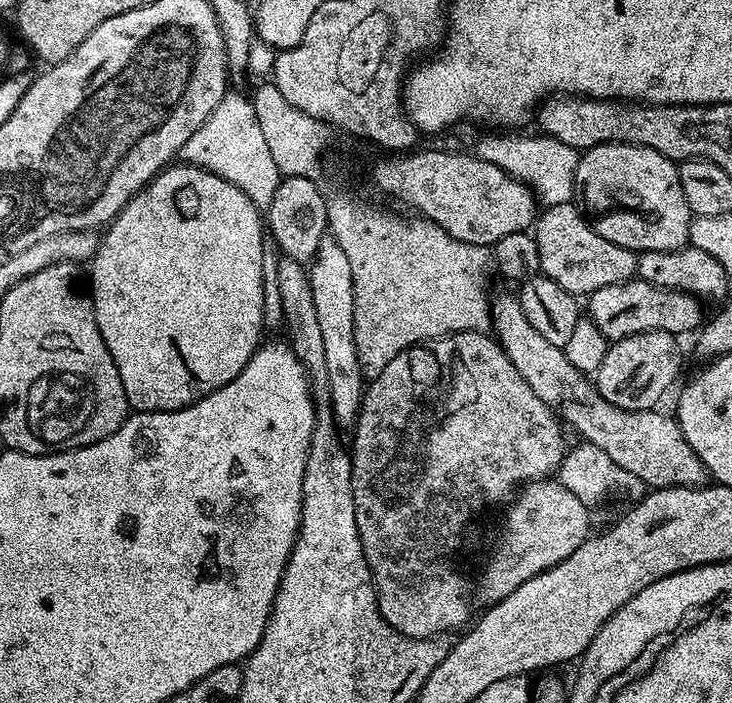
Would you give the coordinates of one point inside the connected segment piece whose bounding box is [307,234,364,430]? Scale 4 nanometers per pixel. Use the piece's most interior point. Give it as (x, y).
(331, 279)

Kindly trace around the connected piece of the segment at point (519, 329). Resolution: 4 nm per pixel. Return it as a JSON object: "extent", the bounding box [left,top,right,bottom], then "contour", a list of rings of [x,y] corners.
{"extent":[490,293,709,490],"contour":[[[502,293],[497,300],[495,297],[491,301],[490,311],[494,339],[502,346],[506,358],[514,362],[514,370],[526,378],[530,390],[534,390],[548,408],[558,409],[559,419],[568,422],[567,427],[572,427],[581,441],[598,446],[612,462],[636,475],[652,490],[690,488],[709,483],[708,469],[698,454],[694,454],[690,442],[686,442],[675,415],[668,413],[667,416],[661,410],[627,412],[606,402],[595,383],[585,373],[570,366],[570,358],[566,358],[564,349],[554,346],[554,342],[546,342],[546,338],[530,326],[530,318],[526,318],[522,310],[519,295]]]}

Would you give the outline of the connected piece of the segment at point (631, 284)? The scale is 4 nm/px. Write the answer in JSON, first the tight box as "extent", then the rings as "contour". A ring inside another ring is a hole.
{"extent":[587,278,701,342],"contour":[[[633,278],[623,280],[614,286],[602,286],[602,290],[594,290],[587,297],[587,319],[602,330],[609,342],[615,342],[646,330],[662,330],[673,334],[680,332],[695,333],[701,327],[700,304],[697,297],[688,292],[673,292],[671,288],[659,288],[650,282]]]}

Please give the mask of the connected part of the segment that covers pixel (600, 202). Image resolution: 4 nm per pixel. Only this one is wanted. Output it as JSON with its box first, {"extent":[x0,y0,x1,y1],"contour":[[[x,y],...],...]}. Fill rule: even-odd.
{"extent":[576,144,693,254],"contour":[[[596,144],[592,148],[583,149],[583,151],[580,152],[580,161],[576,167],[576,186],[578,189],[579,203],[583,205],[589,213],[592,211],[593,214],[596,215],[594,227],[598,234],[602,234],[602,238],[606,238],[606,242],[614,242],[614,246],[629,248],[629,250],[637,254],[649,252],[650,250],[669,252],[670,250],[683,248],[689,243],[693,214],[690,210],[690,206],[686,202],[686,194],[682,194],[679,167],[677,161],[666,158],[662,154],[658,154],[658,150],[650,150],[646,146],[638,146],[637,144]]]}

